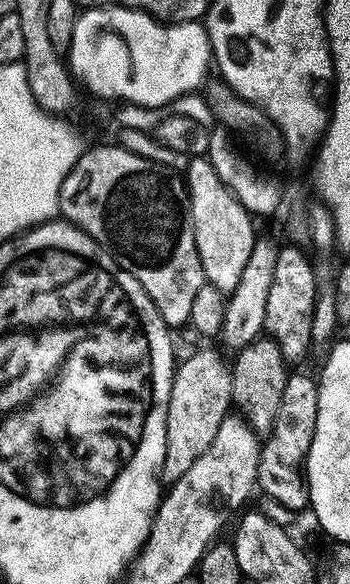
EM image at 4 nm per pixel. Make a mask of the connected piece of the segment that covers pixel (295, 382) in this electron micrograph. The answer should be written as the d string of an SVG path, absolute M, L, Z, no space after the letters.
M287 374L284 397L280 397L280 413L270 434L260 447L257 486L270 499L275 499L290 511L306 511L310 501L310 488L306 486L306 458L312 449L312 437L316 433L316 413L320 409L318 381L312 374Z

